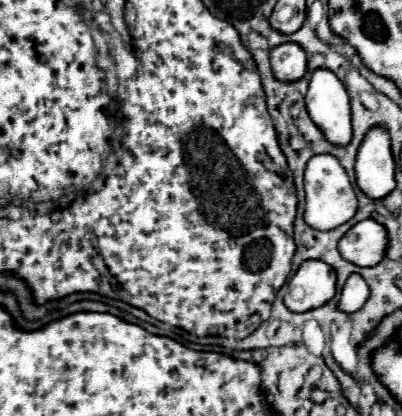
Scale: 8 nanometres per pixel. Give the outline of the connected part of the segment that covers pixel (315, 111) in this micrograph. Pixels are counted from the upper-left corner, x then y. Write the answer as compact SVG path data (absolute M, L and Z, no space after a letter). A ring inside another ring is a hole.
M314 70L308 82L306 108L326 140L346 146L352 138L350 100L344 84L330 70Z

